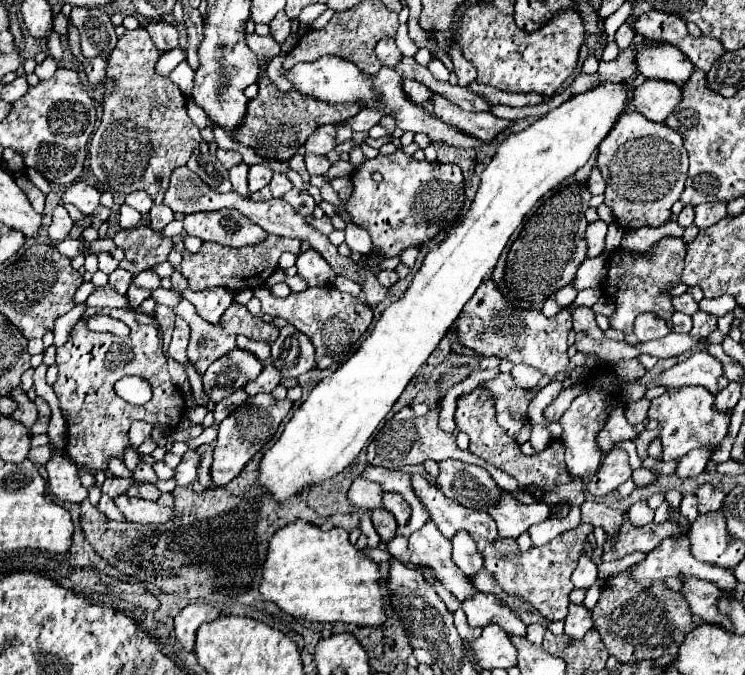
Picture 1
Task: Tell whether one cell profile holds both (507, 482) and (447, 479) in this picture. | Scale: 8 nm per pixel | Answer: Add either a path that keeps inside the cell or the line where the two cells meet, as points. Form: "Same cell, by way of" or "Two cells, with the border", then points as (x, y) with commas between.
Two cells, with the border (439, 463), (442, 460), (456, 459), (462, 460), (467, 464), (475, 464), (475, 466), (489, 470), (492, 478), (506, 492), (519, 489)

